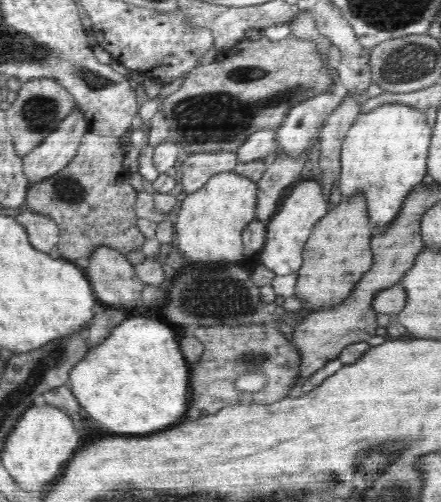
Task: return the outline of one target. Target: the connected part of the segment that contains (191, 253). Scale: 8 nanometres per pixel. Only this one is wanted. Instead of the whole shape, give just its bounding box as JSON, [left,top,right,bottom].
[174,170,258,265]

